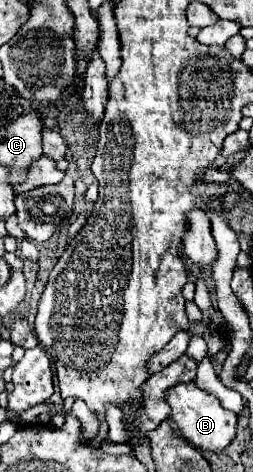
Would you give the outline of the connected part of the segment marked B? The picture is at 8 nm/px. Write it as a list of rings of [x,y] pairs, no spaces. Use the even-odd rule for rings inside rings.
[[[195,382],[173,386],[167,392],[167,404],[171,406],[171,420],[173,420],[175,428],[197,450],[221,454],[229,446],[229,442],[235,438],[237,416],[233,412],[225,410],[215,396],[211,396],[211,394],[203,392],[201,388],[197,388]]]

